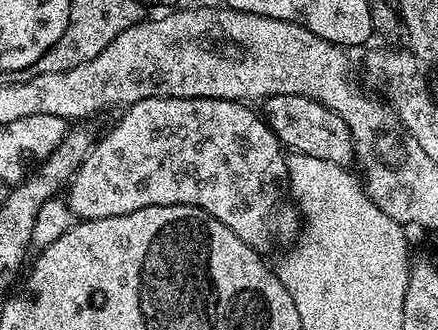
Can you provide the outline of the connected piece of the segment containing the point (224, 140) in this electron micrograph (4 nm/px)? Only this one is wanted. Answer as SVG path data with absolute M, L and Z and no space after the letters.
M145 99L139 103L131 103L129 107L121 112L122 120L103 139L101 136L91 146L86 159L78 166L78 171L73 179L70 180L68 184L68 192L70 191L70 195L68 194L70 211L79 220L84 220L116 217L124 213L132 213L136 209L155 207L156 205L202 207L204 213L208 213L212 217L216 217L216 221L228 225L228 229L232 229L232 233L236 233L236 237L240 237L240 241L244 241L259 253L266 253L266 250L278 238L282 238L286 242L286 245L293 244L299 238L300 223L296 218L295 208L293 206L285 207L282 204L282 195L284 199L284 192L288 187L288 176L286 173L288 155L282 146L282 142L275 137L272 129L266 126L265 118L259 112L257 115L250 107L253 106L232 99Z

